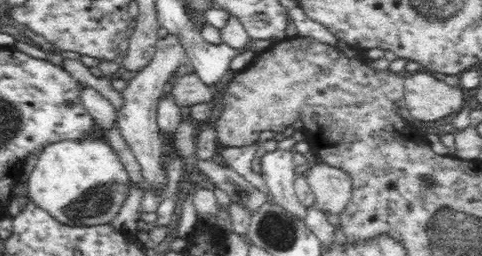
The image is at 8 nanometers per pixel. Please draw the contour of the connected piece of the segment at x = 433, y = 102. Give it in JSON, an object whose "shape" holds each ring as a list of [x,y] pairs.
{"shape":[[[426,70],[406,77],[404,106],[416,120],[424,123],[440,120],[452,112],[460,112],[464,103],[460,86],[448,86]]]}

